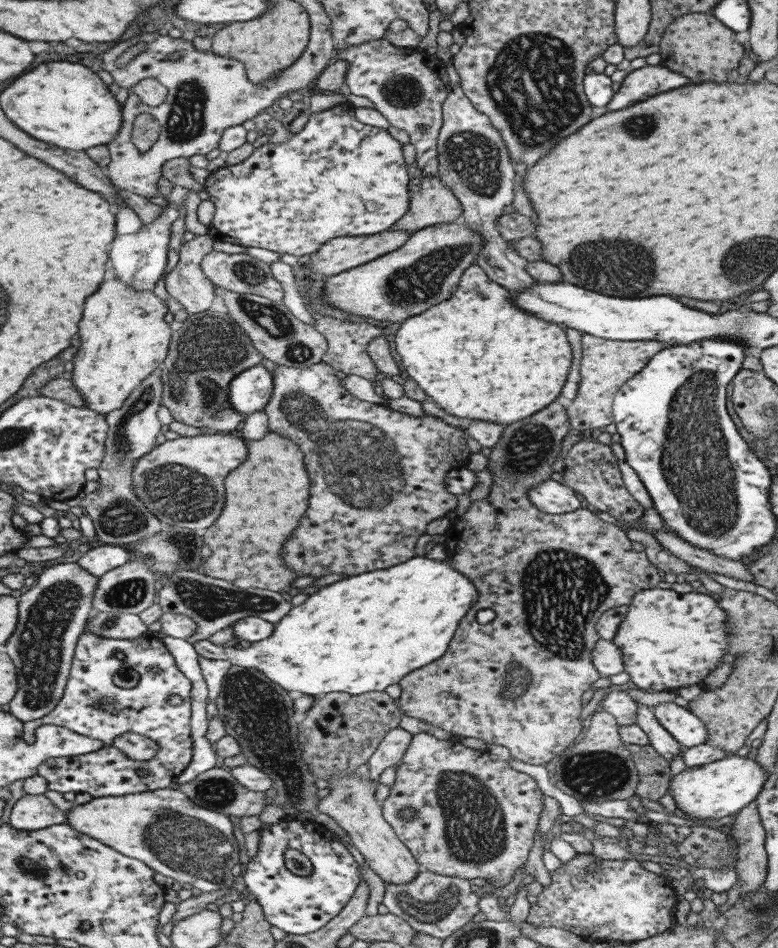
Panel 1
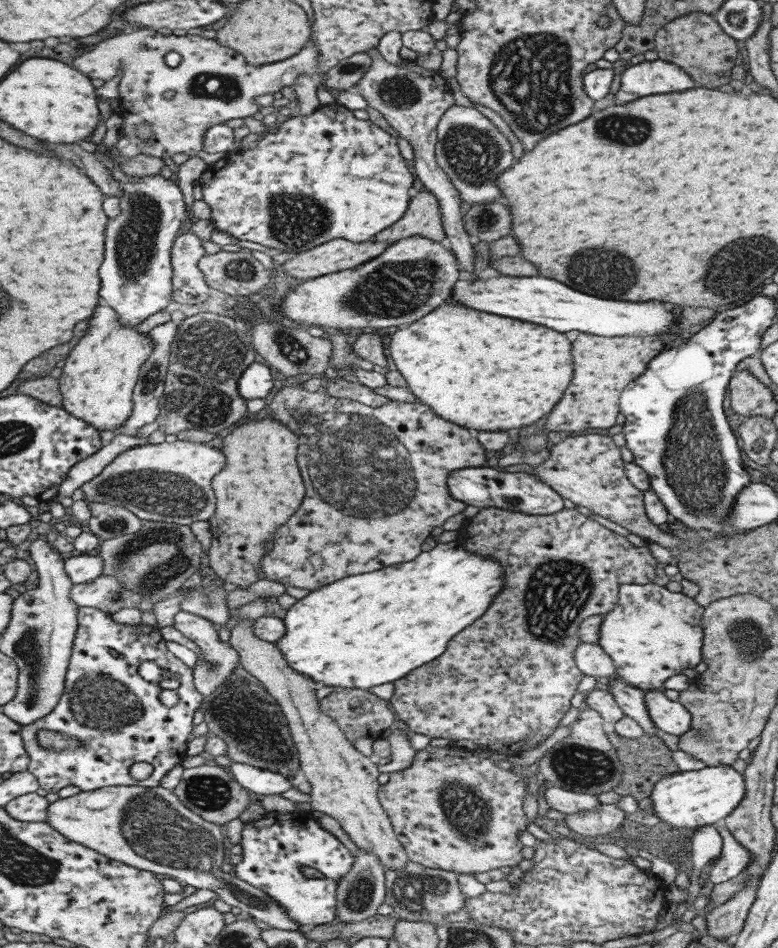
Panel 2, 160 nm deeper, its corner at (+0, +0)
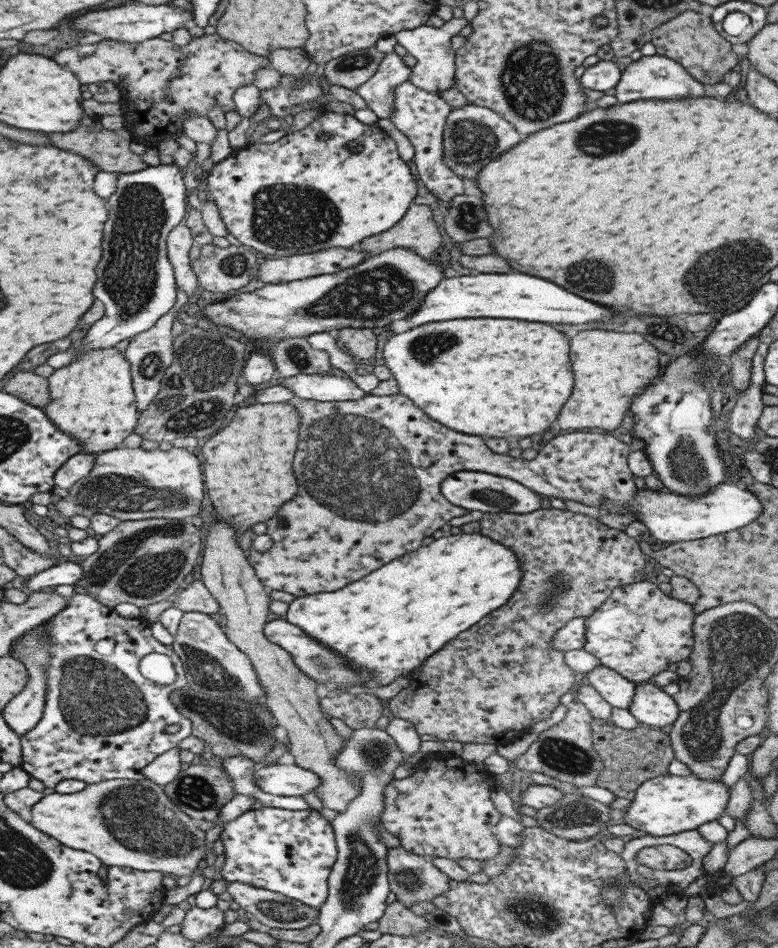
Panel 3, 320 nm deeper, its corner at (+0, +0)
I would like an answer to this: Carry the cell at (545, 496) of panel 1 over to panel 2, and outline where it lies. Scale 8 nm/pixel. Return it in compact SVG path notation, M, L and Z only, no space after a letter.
M474 467L465 468L457 471L452 471L447 476L447 493L451 495L451 498L463 502L466 505L477 506L480 510L495 509L513 512L523 512L529 515L553 515L558 510L563 509L563 498L561 498L555 491L551 491L551 488L542 484L541 481L537 481L533 476L523 472L499 472L497 469L491 467Z

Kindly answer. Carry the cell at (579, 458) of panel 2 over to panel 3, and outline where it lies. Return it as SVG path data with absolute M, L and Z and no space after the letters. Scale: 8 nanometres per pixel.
M366 394L357 400L319 402L316 400L294 400L295 410L299 416L298 441L300 451L294 454L293 472L297 478L297 494L291 497L285 504L281 505L274 515L265 520L265 534L271 538L271 548L265 552L257 552L252 547L247 553L247 561L252 566L255 576L261 581L261 584L267 590L281 590L287 594L293 594L295 597L311 595L318 592L333 592L339 588L343 588L362 576L369 574L371 571L377 570L380 566L387 564L389 561L397 559L417 548L421 547L421 541L425 536L430 536L435 530L439 530L443 524L447 524L451 518L455 516L463 516L468 510L451 504L443 498L440 493L440 485L449 474L458 471L472 471L488 473L497 477L507 478L525 486L527 489L541 493L547 497L555 497L561 500L572 500L587 506L597 507L599 511L607 510L617 514L627 512L628 506L632 502L637 489L632 480L632 475L628 470L626 458L630 454L627 444L623 444L618 440L617 433L606 432L603 434L594 434L593 432L583 433L582 431L572 431L570 434L563 434L553 438L551 442L547 442L545 446L539 448L537 456L529 461L521 458L511 458L508 455L499 455L493 453L479 436L469 436L469 434L454 432L436 421L429 419L419 411L419 408L402 394L391 394L384 396L375 396Z

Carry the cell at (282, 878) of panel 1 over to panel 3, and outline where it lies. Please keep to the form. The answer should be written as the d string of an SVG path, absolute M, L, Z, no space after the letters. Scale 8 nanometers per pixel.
M251 809L226 822L218 836L223 844L221 879L284 895L319 910L327 898L327 877L336 859L330 823L314 809Z

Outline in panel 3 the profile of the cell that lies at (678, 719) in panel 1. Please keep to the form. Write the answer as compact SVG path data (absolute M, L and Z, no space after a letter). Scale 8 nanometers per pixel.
M652 682L637 683L633 691L628 711L641 725L660 728L677 718L675 701Z

